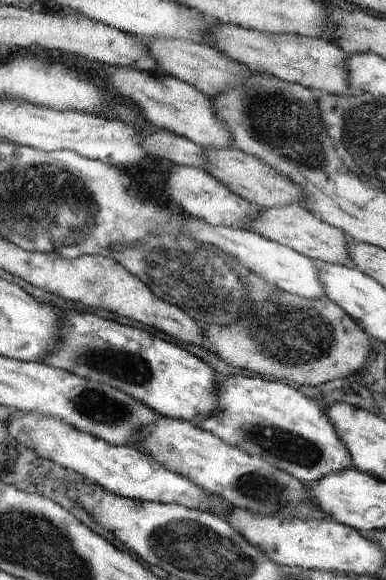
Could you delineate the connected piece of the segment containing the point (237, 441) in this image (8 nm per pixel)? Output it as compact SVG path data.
M243 375L226 377L223 391L223 409L219 415L212 415L207 421L201 422L199 426L217 434L223 441L231 445L243 448L249 455L261 456L265 461L273 464L276 468L286 471L289 475L296 477L300 482L313 483L319 478L323 478L324 475L331 474L349 468L352 465L352 459L349 457L348 449L345 444L341 441L341 438L337 435L336 427L333 425L330 417L323 408L309 396L306 396L298 388L292 387L291 385L285 384L283 381L268 381L267 377L247 377Z

